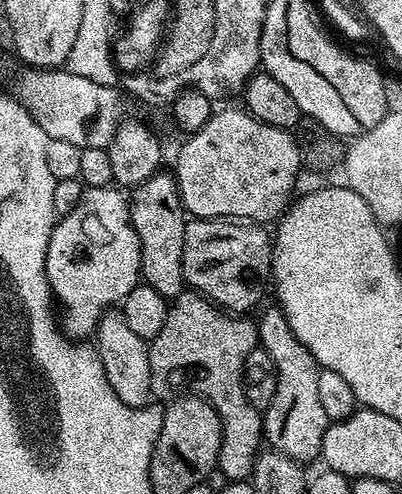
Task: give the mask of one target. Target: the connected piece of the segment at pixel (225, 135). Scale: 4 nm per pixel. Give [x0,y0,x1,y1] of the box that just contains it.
[177,106,303,225]

